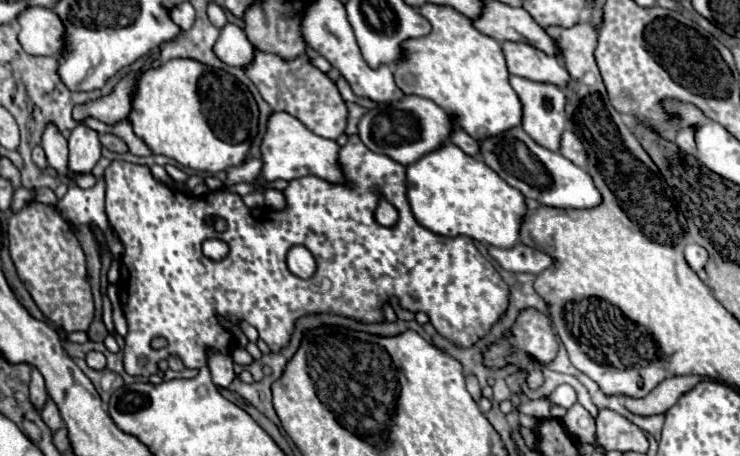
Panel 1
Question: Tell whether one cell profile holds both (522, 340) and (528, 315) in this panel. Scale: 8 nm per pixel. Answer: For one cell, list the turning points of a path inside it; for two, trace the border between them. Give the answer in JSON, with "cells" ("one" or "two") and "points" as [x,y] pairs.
{"cells":"one","points":[[520,333]]}

